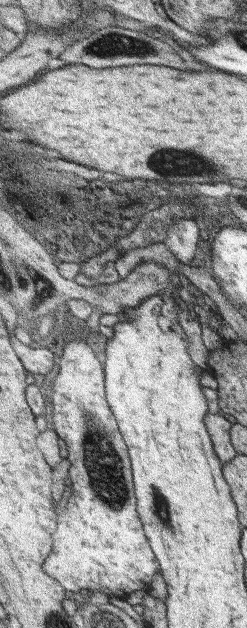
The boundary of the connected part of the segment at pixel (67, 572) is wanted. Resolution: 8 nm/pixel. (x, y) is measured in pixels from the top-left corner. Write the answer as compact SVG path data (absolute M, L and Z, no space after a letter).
M87 339L72 340L65 345L58 373L49 387L54 431L66 443L69 460L73 462L73 468L69 470L73 496L67 502L69 506L59 506L53 550L47 556L43 570L70 592L97 590L122 598L131 592L146 590L155 574L161 572L161 566L135 508L137 496L129 448L107 398L105 364L93 352Z

